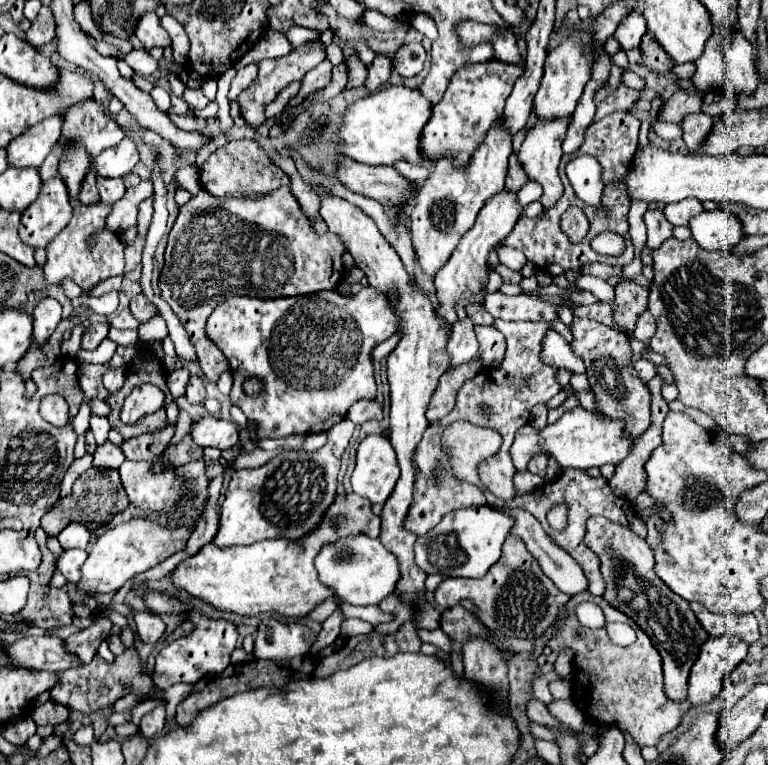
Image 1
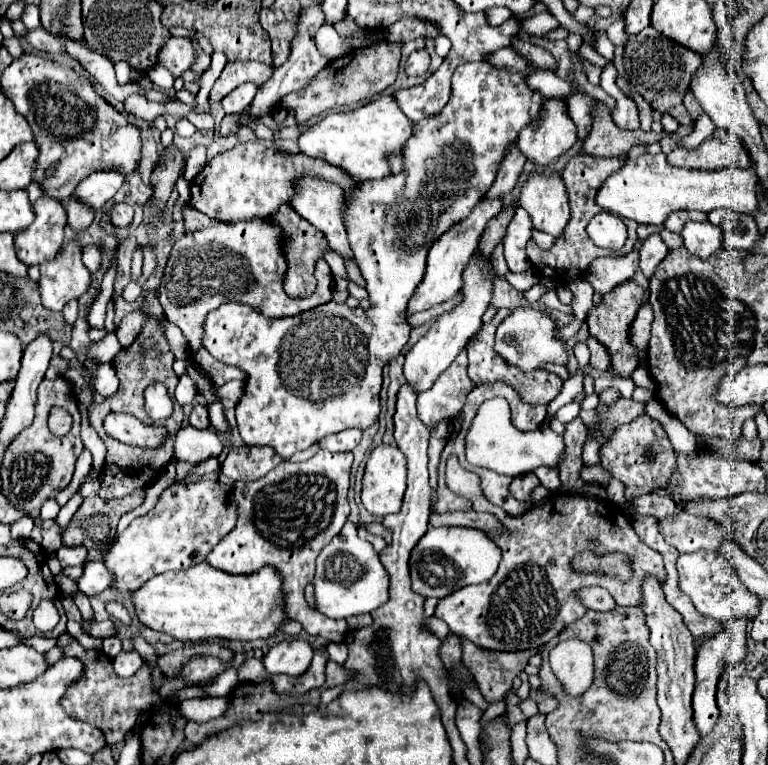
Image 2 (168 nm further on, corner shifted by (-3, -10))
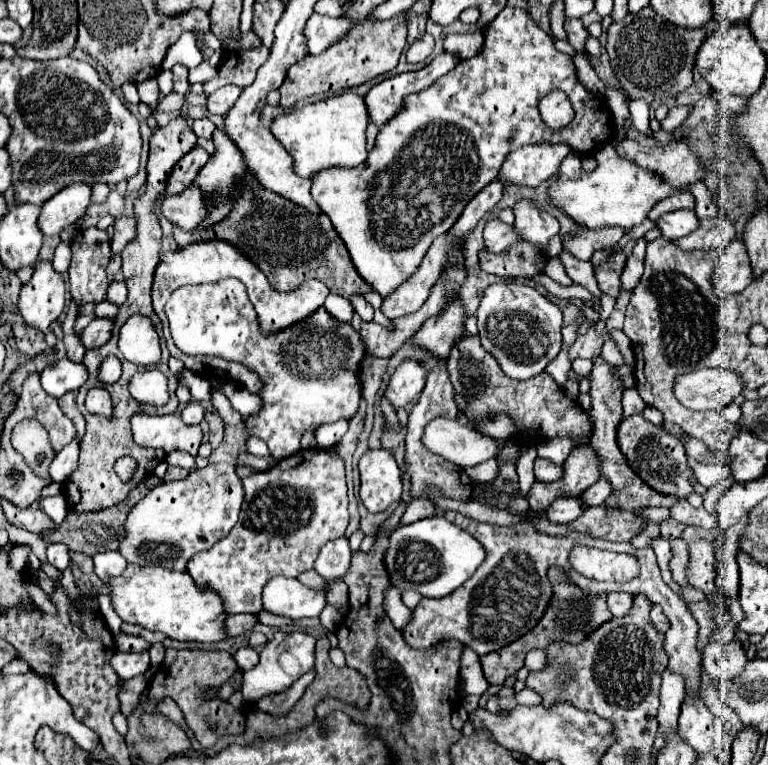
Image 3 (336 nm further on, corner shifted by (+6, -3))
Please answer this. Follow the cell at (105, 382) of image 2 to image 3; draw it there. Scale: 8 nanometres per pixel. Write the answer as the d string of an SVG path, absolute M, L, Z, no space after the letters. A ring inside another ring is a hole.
M57 359L53 365L49 365L43 373L41 373L41 385L43 389L53 395L53 397L61 397L67 391L77 391L81 389L81 385L85 385L89 379L89 371L83 363L75 363L71 359Z

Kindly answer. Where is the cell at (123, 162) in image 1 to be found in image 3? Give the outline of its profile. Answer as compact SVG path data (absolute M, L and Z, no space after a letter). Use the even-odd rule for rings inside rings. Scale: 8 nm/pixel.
M67 185L47 203L43 203L43 211L39 217L39 229L45 235L59 235L61 229L79 221L89 203L91 203L91 185Z

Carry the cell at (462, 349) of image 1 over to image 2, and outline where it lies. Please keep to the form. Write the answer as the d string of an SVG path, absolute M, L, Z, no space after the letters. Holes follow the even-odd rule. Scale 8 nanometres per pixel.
M466 348L456 356L456 360L450 364L450 368L436 380L436 384L418 396L418 418L428 426L428 430L434 430L438 422L450 420L454 422L460 418L462 408L466 404L466 396L472 392L474 384L468 380L466 374Z

